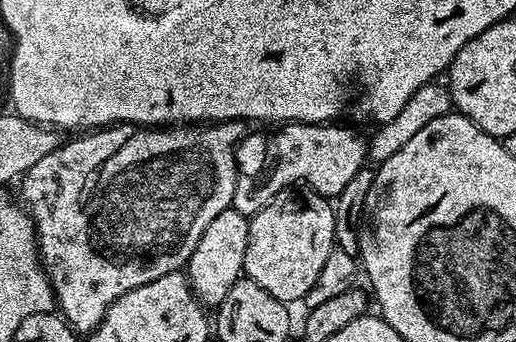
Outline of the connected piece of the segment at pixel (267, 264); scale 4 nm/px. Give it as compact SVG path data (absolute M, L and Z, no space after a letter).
M289 189L249 218L244 275L258 281L270 297L289 305L299 304L314 289L314 281L318 281L318 273L322 273L335 241L333 204L311 189Z

